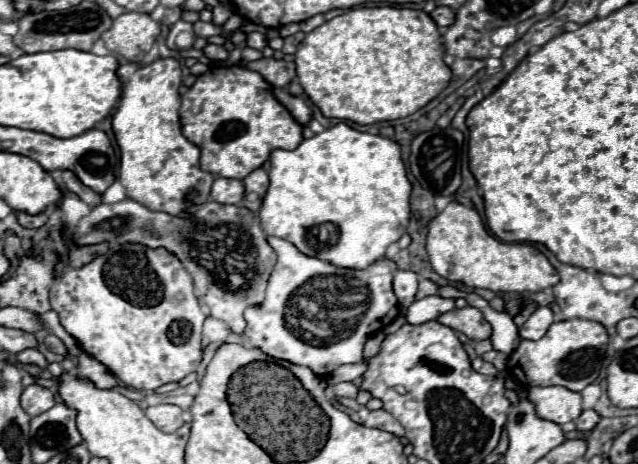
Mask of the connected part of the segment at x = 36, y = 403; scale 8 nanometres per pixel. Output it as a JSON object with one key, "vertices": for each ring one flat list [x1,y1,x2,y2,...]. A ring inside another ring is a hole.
{"vertices":[[33,383,33,385,23,389,21,405,31,417,35,417,35,415,41,415,41,413,45,413,47,409,51,409,55,405,55,395,49,389]]}

